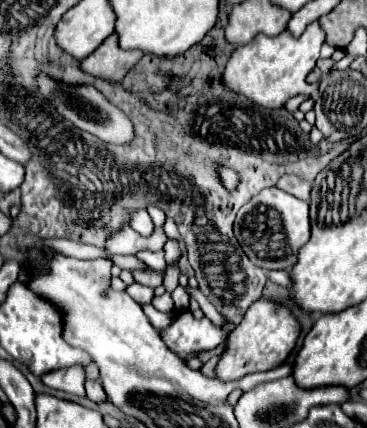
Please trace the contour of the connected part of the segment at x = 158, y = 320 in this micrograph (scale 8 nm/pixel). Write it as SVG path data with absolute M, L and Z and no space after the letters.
M146 304L142 306L144 313L149 319L152 326L154 326L158 331L164 330L167 328L174 319L174 314L162 314L160 311L156 310L152 304Z

